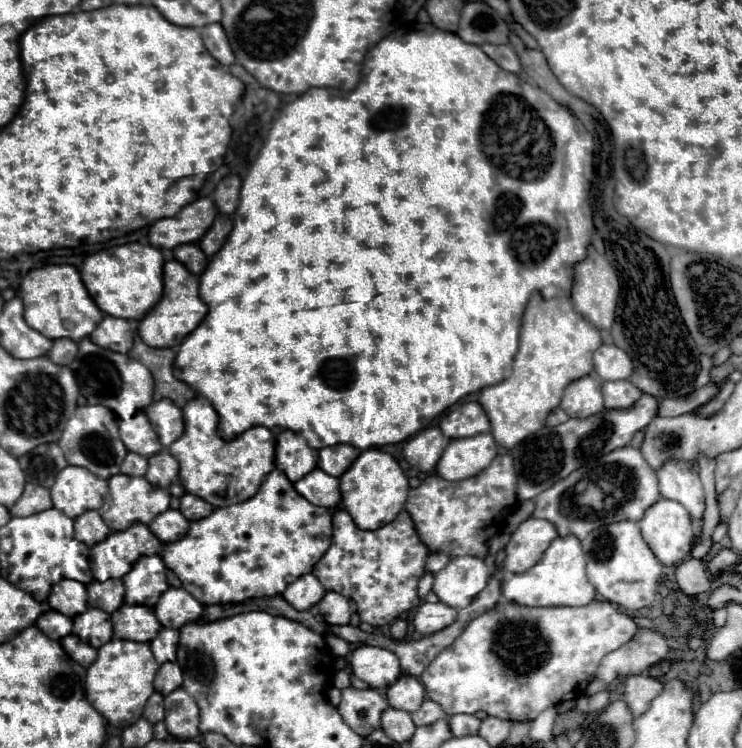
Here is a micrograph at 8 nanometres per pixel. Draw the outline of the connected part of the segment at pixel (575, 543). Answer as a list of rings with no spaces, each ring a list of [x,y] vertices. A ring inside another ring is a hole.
[[[558,536],[544,552],[542,560],[522,572],[512,574],[502,584],[502,594],[508,602],[522,606],[584,606],[596,598],[596,590],[586,578],[586,558],[580,540],[574,536]]]

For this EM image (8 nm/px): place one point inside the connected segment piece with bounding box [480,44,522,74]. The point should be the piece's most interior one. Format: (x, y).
(503, 55)

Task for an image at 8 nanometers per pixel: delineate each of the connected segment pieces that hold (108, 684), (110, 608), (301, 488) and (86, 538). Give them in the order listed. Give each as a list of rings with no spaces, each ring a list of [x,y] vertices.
[[[112,638],[98,650],[96,662],[88,668],[86,676],[86,698],[102,716],[118,728],[134,724],[142,716],[142,708],[150,694],[154,692],[154,676],[160,664],[154,660],[154,654],[148,644],[138,644],[132,640]]]
[[[106,580],[106,582],[90,582],[86,586],[88,592],[88,606],[102,608],[104,612],[112,614],[124,604],[124,584],[122,580]]]
[[[314,468],[314,472],[310,472],[302,480],[298,480],[294,484],[294,488],[298,490],[298,494],[302,494],[314,506],[336,508],[340,504],[340,484],[338,484],[338,478],[328,476],[320,468]]]
[[[88,510],[74,520],[74,538],[86,546],[102,542],[110,534],[110,528],[104,524],[96,510]]]

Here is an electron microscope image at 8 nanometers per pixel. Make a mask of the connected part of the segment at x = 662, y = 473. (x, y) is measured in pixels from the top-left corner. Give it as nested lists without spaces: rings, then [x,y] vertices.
[[[670,460],[658,472],[660,494],[662,498],[680,502],[692,520],[702,520],[704,514],[704,488],[696,472],[690,470],[690,464]]]

